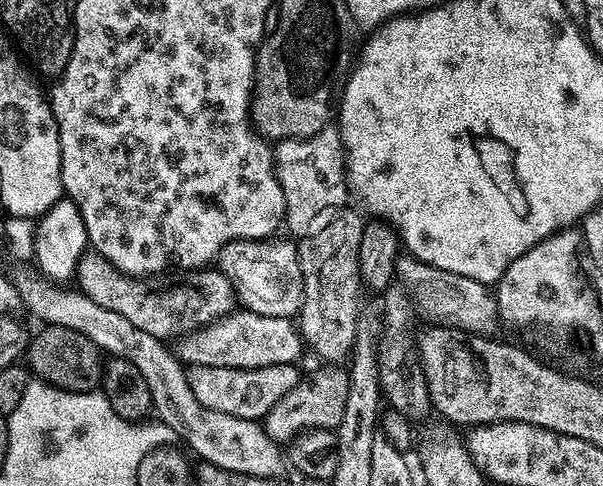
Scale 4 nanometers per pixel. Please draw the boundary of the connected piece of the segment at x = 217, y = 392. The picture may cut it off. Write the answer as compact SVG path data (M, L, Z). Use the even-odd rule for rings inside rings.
M293 363L260 369L196 365L186 371L186 379L190 383L196 401L200 401L200 405L208 409L216 409L216 413L228 413L232 417L258 421L268 414L272 405L276 405L276 401L280 401L280 397L284 397L284 393L288 393L297 385L300 378L298 369Z

